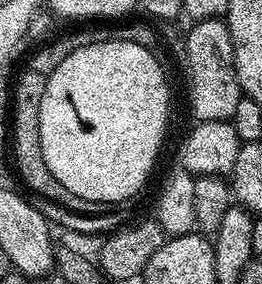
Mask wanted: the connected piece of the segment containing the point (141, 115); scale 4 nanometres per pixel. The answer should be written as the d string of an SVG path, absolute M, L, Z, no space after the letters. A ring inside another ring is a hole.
M117 38L103 42L91 42L66 56L58 68L48 75L46 80L46 92L42 92L42 112L38 116L38 128L42 136L42 156L46 156L46 164L50 172L54 172L55 178L65 188L70 188L74 196L82 196L82 200L99 202L101 204L120 204L127 198L132 198L144 186L144 181L152 174L152 165L156 162L156 155L159 154L159 146L164 142L164 133L168 130L168 78L160 67L158 59L152 55L153 51L142 44L123 42Z

